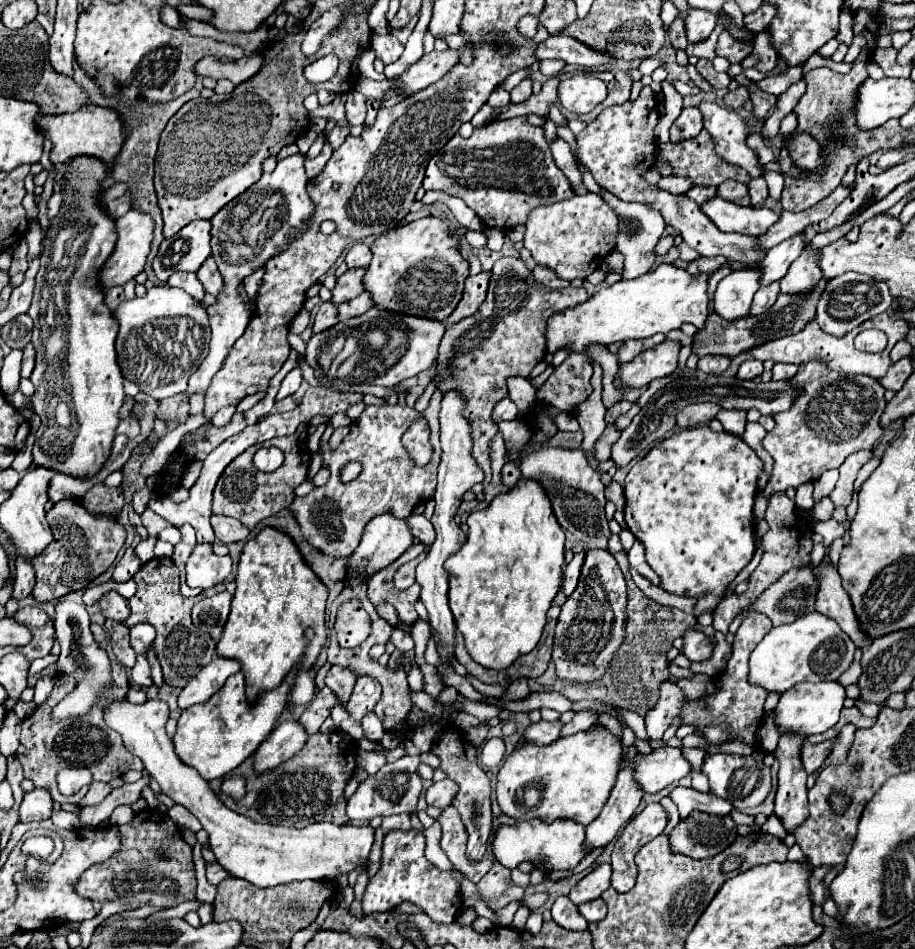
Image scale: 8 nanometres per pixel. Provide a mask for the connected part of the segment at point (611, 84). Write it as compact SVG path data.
M612 69L612 71L604 71L604 73L598 73L598 79L602 79L606 85L608 85L608 97L606 101L602 101L592 112L588 115L580 115L580 119L584 123L590 123L592 119L596 117L610 105L614 103L624 103L630 99L630 87L632 87L632 77L626 73L626 71L618 71L618 69Z

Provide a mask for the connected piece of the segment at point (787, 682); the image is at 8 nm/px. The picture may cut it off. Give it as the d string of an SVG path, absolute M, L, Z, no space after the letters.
M814 611L790 625L770 629L750 655L750 683L762 685L768 693L784 693L800 681L836 681L850 667L854 651L856 645L836 621Z

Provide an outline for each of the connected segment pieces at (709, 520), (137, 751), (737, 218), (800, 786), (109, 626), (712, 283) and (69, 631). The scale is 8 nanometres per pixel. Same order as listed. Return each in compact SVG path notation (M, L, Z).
M708 425L682 429L680 433L660 441L650 453L640 459L624 483L624 519L628 529L646 547L646 561L660 577L660 587L674 595L696 597L694 615L714 611L726 587L752 561L756 551L752 505L758 493L758 477L762 461L740 437L732 433L716 433Z
M126 699L112 701L104 709L104 721L110 729L122 735L126 749L142 759L144 769L154 781L158 781L162 793L166 793L174 803L186 807L202 823L202 829L210 837L210 849L228 875L266 889L290 881L334 879L336 875L350 873L368 861L368 853L374 843L372 827L332 823L312 823L302 829L280 827L256 823L228 809L216 797L210 785L192 767L184 765L174 753L172 739L164 729L168 721L168 705L164 701L148 699L140 705L134 705Z
M718 195L702 203L702 213L706 213L706 217L710 217L710 221L722 231L754 237L766 233L768 227L780 219L780 215L774 209L740 207Z
M784 733L774 753L776 759L780 761L774 815L782 821L786 833L794 833L794 829L802 825L802 821L806 821L808 817L806 773L802 771L800 761L802 743L804 743L802 737L794 733Z
M106 619L104 629L110 633L110 645L112 645L112 651L114 651L116 659L118 659L124 667L132 669L134 663L136 663L136 653L134 653L134 649L130 647L130 639L128 639L128 629L126 629L126 625L116 623L116 621L112 619Z
M724 265L724 267L721 267L716 271L716 273L712 274L709 281L708 281L708 297L709 297L709 304L708 304L708 312L714 312L714 307L713 307L713 298L714 298L714 293L716 290L716 287L726 275L729 275L732 273L732 269L728 267L728 265Z
M60 599L54 605L54 629L56 629L56 641L60 643L60 659L58 659L58 671L60 673L74 673L78 679L78 687L62 699L54 709L54 721L62 721L66 717L84 715L90 711L90 707L98 701L98 695L104 687L110 687L110 659L104 649L98 647L98 643L92 637L90 631L90 619L84 609L84 605L78 605L68 599Z

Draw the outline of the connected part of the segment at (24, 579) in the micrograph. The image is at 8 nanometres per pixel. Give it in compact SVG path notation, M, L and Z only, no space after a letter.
M18 559L16 561L16 581L14 581L12 597L14 599L24 599L32 593L32 589L34 589L34 569L28 561Z

